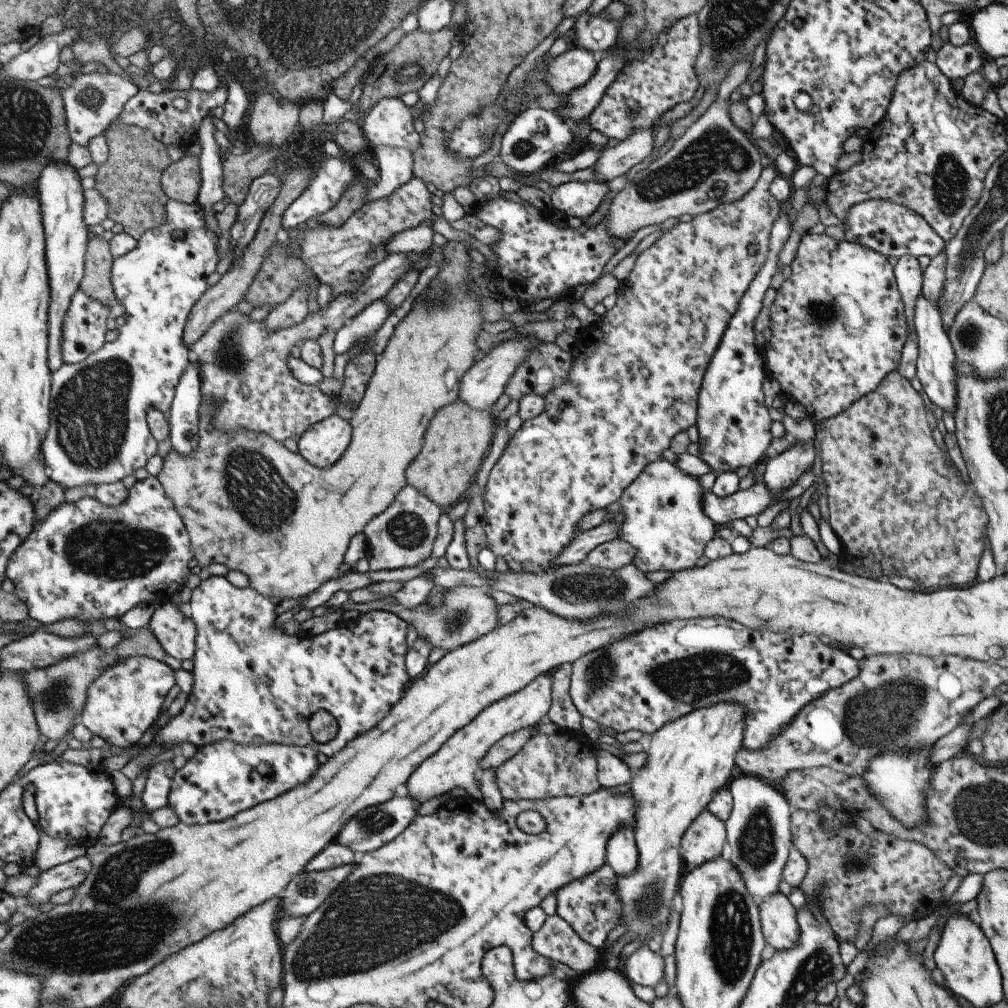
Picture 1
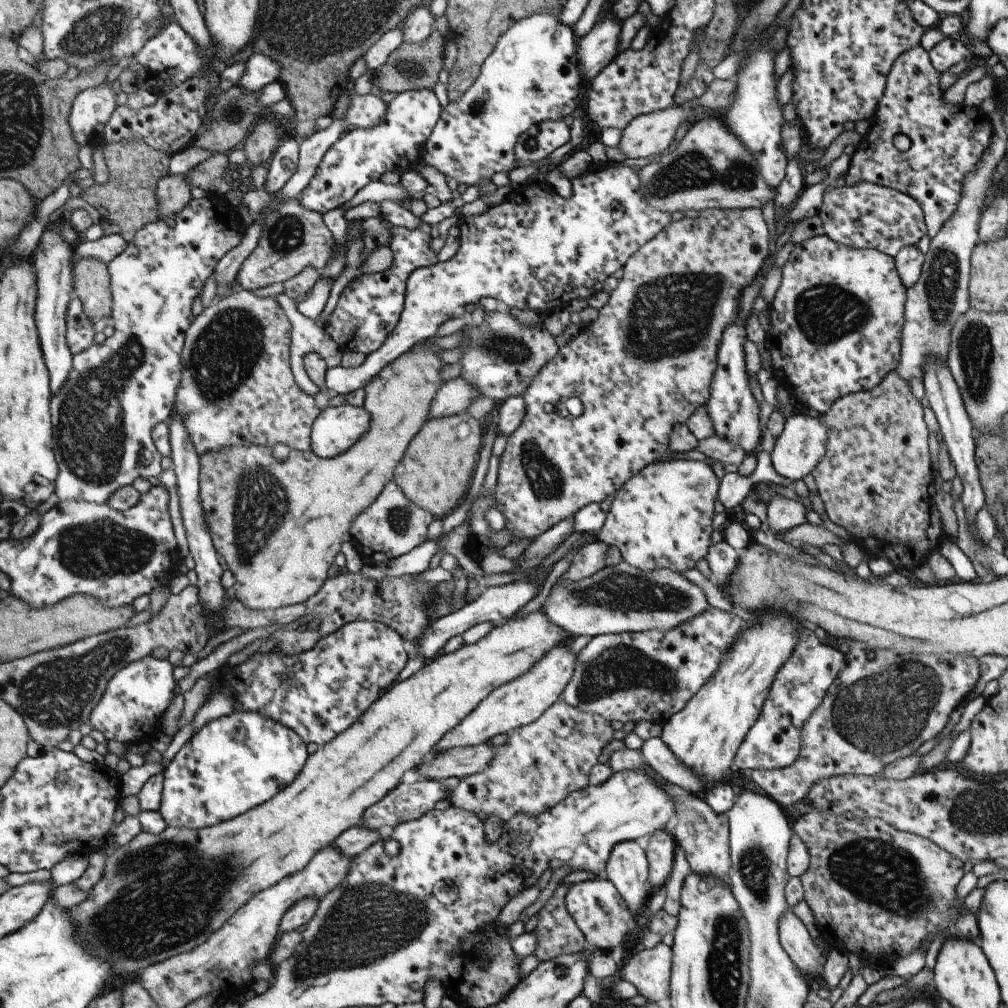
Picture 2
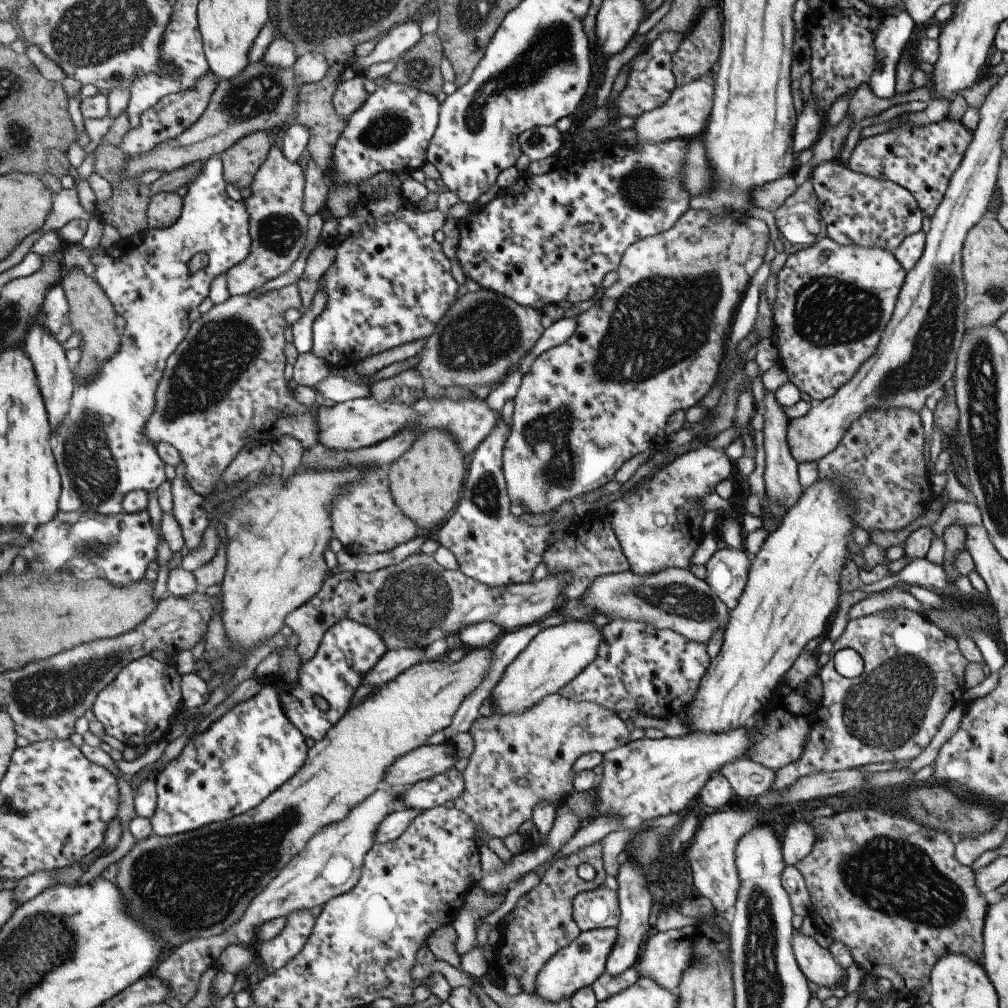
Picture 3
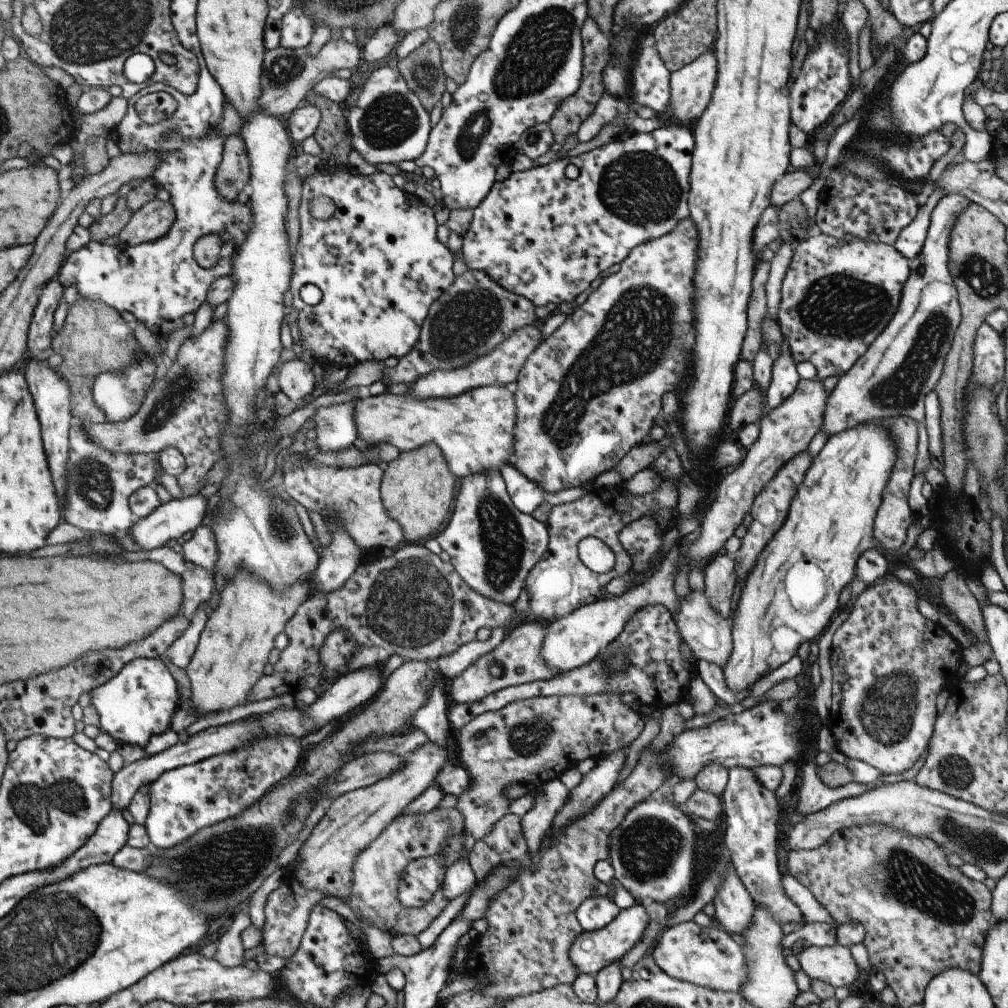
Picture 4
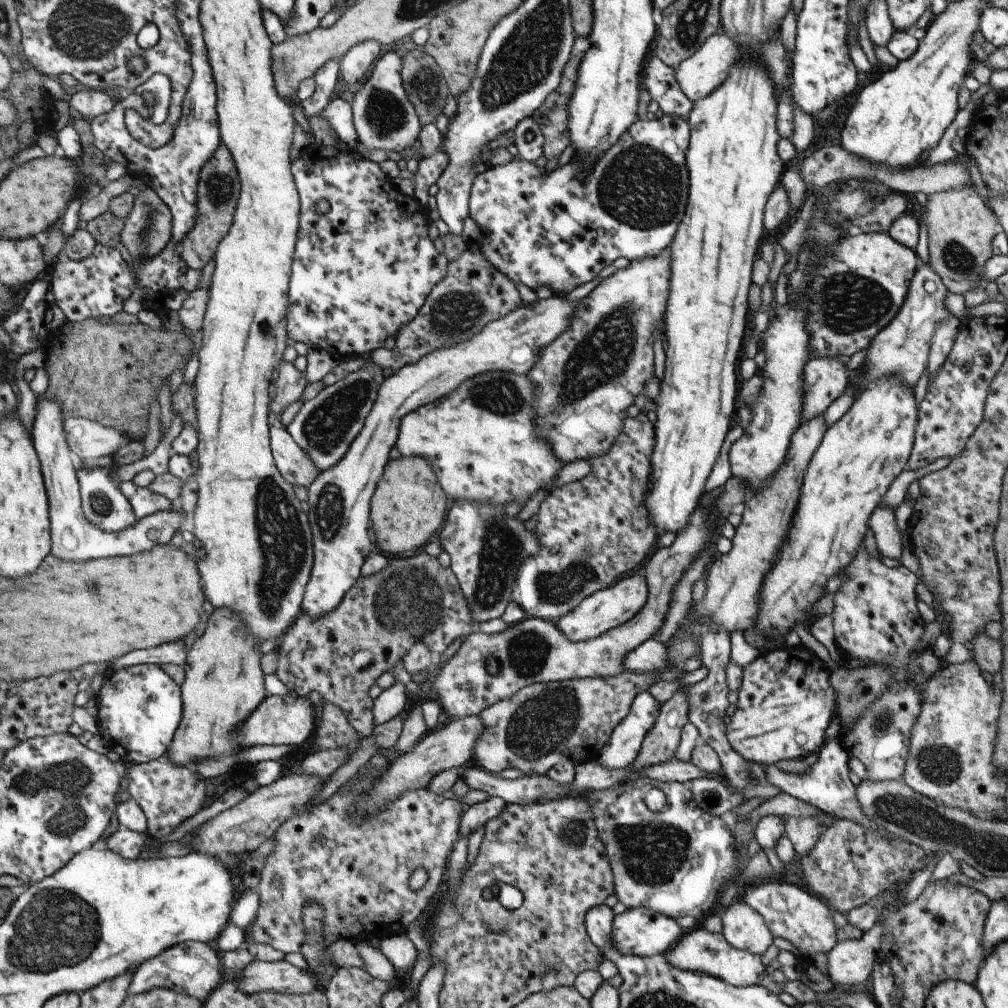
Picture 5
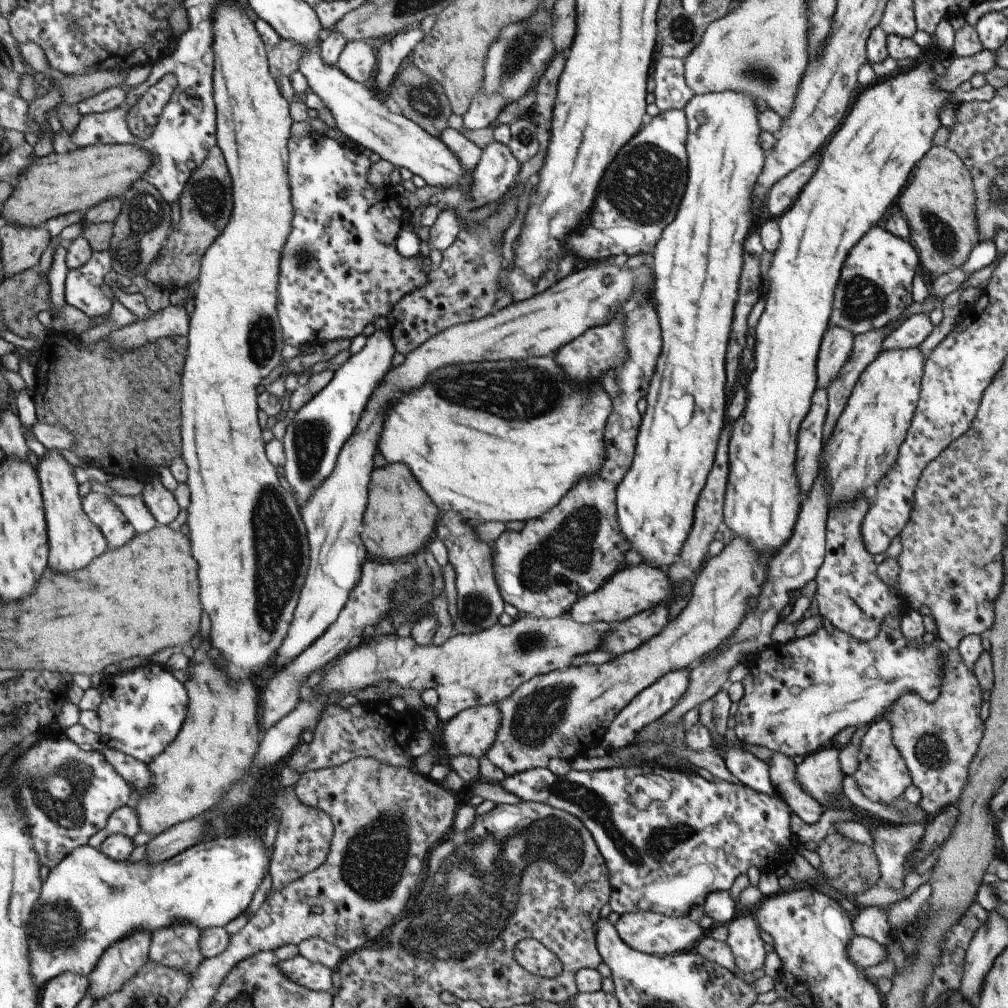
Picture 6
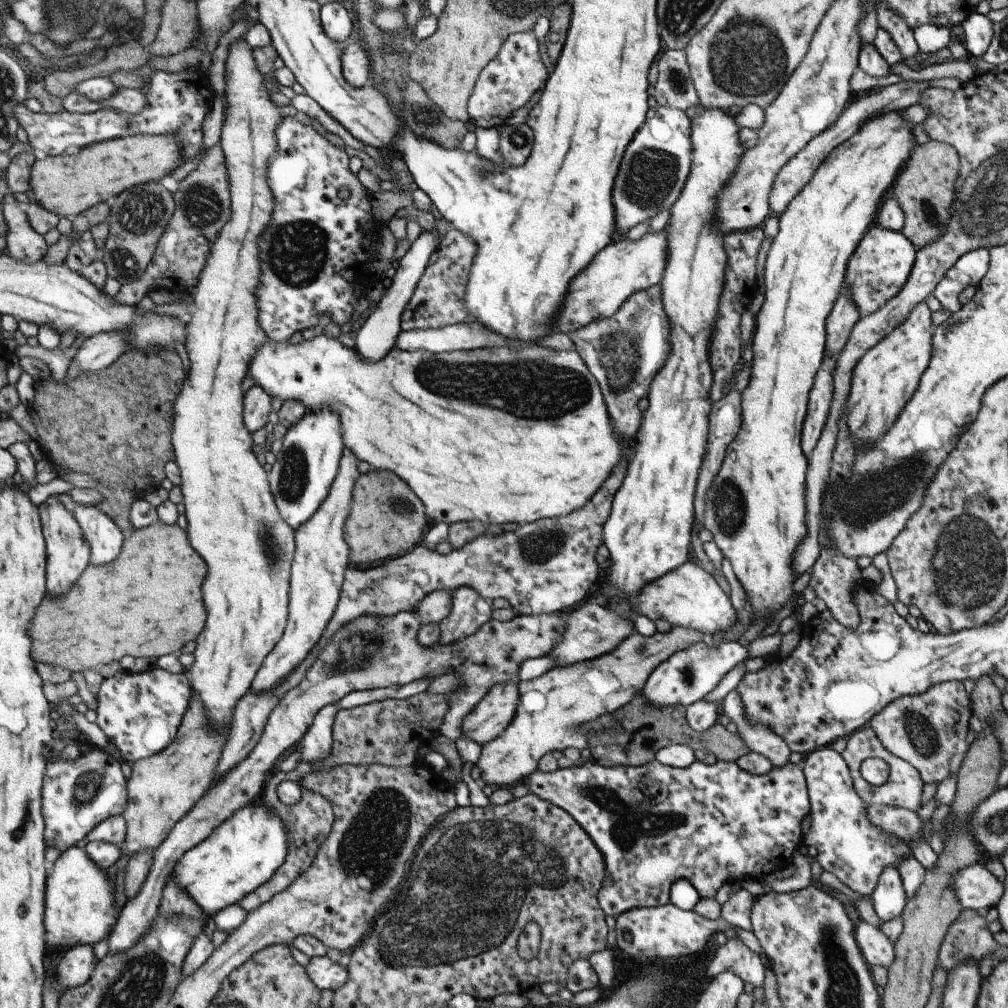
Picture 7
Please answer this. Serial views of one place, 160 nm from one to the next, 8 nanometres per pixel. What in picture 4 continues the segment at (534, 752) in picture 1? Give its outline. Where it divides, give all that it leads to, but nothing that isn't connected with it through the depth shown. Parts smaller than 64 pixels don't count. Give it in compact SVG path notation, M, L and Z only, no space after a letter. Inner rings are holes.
M551 695L515 701L496 711L487 711L474 716L459 729L459 756L469 773L469 786L457 798L454 809L461 813L463 832L471 835L474 842L480 841L492 830L492 826L508 812L511 804L504 795L509 785L520 784L529 788L541 787L557 779L565 768L572 767L584 758L597 760L605 754L627 748L641 732L643 714L635 704L623 705L619 695L565 696Z

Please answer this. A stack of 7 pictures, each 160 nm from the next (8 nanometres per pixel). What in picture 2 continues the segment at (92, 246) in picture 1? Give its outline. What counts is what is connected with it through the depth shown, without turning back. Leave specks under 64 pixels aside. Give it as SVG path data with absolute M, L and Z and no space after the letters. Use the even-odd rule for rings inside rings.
M93 257L81 258L74 267L74 291L83 304L83 311L93 320L110 316L112 292L107 278L107 264Z

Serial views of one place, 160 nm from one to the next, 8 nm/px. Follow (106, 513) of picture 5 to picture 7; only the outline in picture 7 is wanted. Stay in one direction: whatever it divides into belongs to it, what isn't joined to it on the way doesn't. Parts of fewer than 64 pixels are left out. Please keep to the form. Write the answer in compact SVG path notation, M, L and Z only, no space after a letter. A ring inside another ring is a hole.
M77 503L73 512L90 546L89 565L111 562L122 547L123 536L119 528L95 505Z

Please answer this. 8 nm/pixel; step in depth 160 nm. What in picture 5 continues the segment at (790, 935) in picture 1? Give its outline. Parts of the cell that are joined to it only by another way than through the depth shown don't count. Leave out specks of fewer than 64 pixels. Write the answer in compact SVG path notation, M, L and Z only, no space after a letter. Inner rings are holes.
M875 922L858 939L835 943L826 952L826 970L833 985L863 984L870 977L882 929Z

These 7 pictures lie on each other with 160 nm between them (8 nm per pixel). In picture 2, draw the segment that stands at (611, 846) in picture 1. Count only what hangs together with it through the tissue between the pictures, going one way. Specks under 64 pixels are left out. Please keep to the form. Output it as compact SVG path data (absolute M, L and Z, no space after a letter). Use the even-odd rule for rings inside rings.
M635 841L614 844L603 875L624 898L633 918L636 917L645 908L650 895L646 884L648 862L644 850Z

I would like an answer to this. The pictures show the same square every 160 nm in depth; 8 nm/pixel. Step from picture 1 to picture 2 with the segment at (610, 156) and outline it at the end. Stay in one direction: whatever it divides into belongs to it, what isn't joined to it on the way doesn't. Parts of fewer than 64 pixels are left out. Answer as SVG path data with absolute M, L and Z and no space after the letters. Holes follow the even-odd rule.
M673 104L662 111L636 116L621 130L617 148L625 158L659 156L671 148L673 135L692 110L681 110Z

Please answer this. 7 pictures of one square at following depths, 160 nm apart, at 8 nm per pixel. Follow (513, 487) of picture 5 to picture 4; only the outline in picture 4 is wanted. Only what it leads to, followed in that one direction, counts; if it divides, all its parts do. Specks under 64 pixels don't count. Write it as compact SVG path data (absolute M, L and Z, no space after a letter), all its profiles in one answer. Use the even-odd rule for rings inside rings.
M505 386L479 387L451 398L413 398L411 395L394 395L384 392L378 395L364 395L354 402L352 406L352 419L356 428L358 443L378 445L389 443L397 446L399 450L413 450L421 444L435 442L443 458L453 472L455 478L461 480L463 476L478 472L497 469L508 464L512 466L512 430L515 424L515 403L513 393Z

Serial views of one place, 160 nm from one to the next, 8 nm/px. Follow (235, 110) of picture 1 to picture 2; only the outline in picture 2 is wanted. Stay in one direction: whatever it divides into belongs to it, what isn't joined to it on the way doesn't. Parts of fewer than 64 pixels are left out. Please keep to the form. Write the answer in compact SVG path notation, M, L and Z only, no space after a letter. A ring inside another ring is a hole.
M252 54L245 60L244 71L238 86L244 91L255 93L270 82L277 81L278 65L262 54Z

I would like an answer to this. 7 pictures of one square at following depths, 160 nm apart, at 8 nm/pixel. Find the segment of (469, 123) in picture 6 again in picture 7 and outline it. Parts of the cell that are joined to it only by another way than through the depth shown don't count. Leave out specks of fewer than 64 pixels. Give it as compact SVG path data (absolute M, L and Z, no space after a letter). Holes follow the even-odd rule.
M531 30L504 39L497 54L481 69L466 102L468 120L481 128L502 126L511 112L521 108L529 96L545 84L547 72L539 59L539 46Z

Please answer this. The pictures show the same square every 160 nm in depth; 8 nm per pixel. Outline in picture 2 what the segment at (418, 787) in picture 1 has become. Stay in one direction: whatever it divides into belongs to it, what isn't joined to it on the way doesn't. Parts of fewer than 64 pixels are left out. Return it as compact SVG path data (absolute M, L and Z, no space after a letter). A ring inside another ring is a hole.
M567 643L553 647L543 659L538 660L533 668L529 669L529 672L493 689L456 727L448 730L441 740L435 743L428 756L455 747L487 743L489 738L497 734L509 734L516 728L535 722L551 704L561 699L562 690L574 671L576 654L568 649Z

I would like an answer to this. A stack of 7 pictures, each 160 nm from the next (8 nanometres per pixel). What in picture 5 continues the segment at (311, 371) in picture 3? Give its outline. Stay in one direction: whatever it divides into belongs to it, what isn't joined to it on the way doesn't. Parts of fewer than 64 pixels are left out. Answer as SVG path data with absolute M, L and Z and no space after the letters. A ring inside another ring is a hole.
M281 360L277 366L277 372L273 379L275 386L274 399L268 405L268 410L277 415L296 402L305 388L304 373L293 367L293 363Z

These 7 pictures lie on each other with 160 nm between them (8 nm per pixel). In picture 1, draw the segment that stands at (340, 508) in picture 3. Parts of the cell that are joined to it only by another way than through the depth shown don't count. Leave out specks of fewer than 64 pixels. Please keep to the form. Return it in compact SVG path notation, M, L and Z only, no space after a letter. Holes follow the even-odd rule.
M405 486L397 498L363 528L369 559L369 570L397 570L421 564L431 556L431 546L435 540L437 518L442 510L413 486Z

